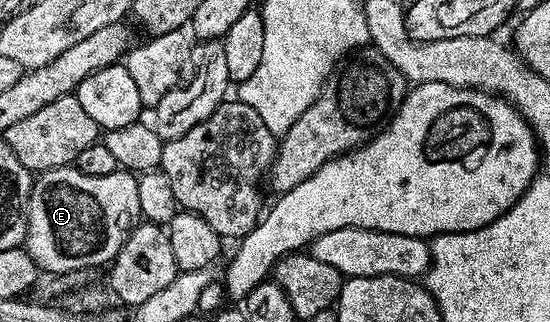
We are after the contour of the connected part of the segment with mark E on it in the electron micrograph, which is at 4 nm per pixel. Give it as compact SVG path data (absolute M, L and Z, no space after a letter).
M75 165L39 172L33 178L32 192L28 198L26 208L28 232L22 246L30 253L30 257L40 267L41 272L49 276L65 275L75 271L87 272L88 267L103 268L111 264L130 232L142 219L138 209L136 181L137 176L133 172L123 169L106 173L106 177L90 177L78 170Z

